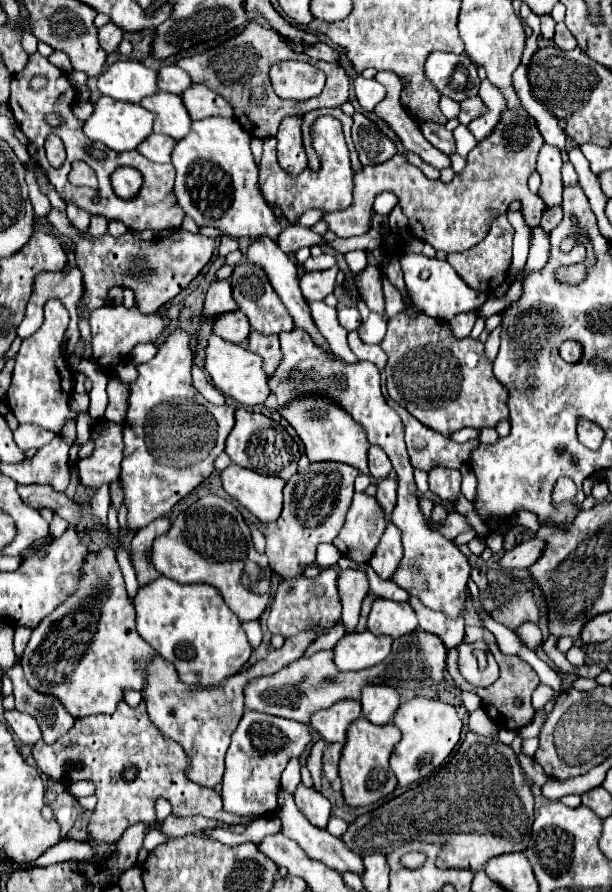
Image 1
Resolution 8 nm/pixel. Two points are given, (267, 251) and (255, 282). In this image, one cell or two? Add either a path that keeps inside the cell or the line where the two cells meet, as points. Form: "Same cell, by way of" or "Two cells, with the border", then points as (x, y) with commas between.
Two cells, with the border (245, 257), (249, 262), (260, 266), (260, 269), (265, 271), (273, 290), (279, 295), (283, 304), (287, 307), (291, 318), (293, 318), (294, 327)

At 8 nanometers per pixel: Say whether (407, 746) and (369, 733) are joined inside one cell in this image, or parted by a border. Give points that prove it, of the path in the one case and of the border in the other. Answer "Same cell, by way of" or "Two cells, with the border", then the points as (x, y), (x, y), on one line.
Two cells, with the border (392, 723), (402, 734), (402, 738), (397, 742), (389, 760), (391, 770), (398, 780), (398, 787)

